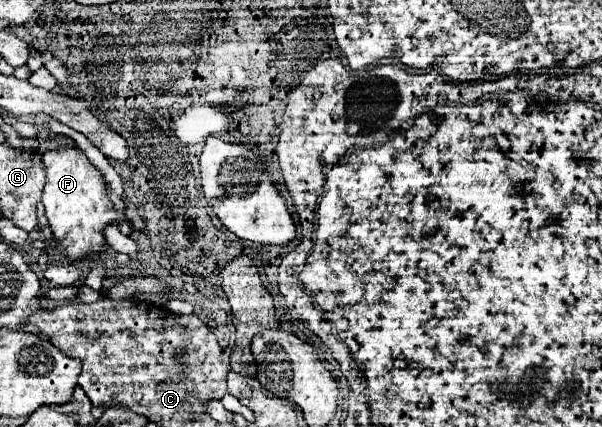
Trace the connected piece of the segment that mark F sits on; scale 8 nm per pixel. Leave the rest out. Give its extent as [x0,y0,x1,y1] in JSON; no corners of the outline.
[43,148,115,260]

